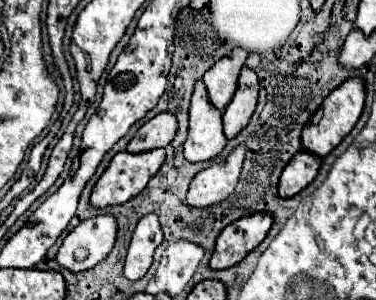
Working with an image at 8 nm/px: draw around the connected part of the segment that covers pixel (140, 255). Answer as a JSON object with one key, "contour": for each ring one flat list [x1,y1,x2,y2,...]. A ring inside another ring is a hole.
{"contour":[[146,214,144,218,140,218,128,246,124,264,124,276,128,280,140,280,148,272,148,268,152,266,152,254,160,242,162,242,162,228,158,216]]}

